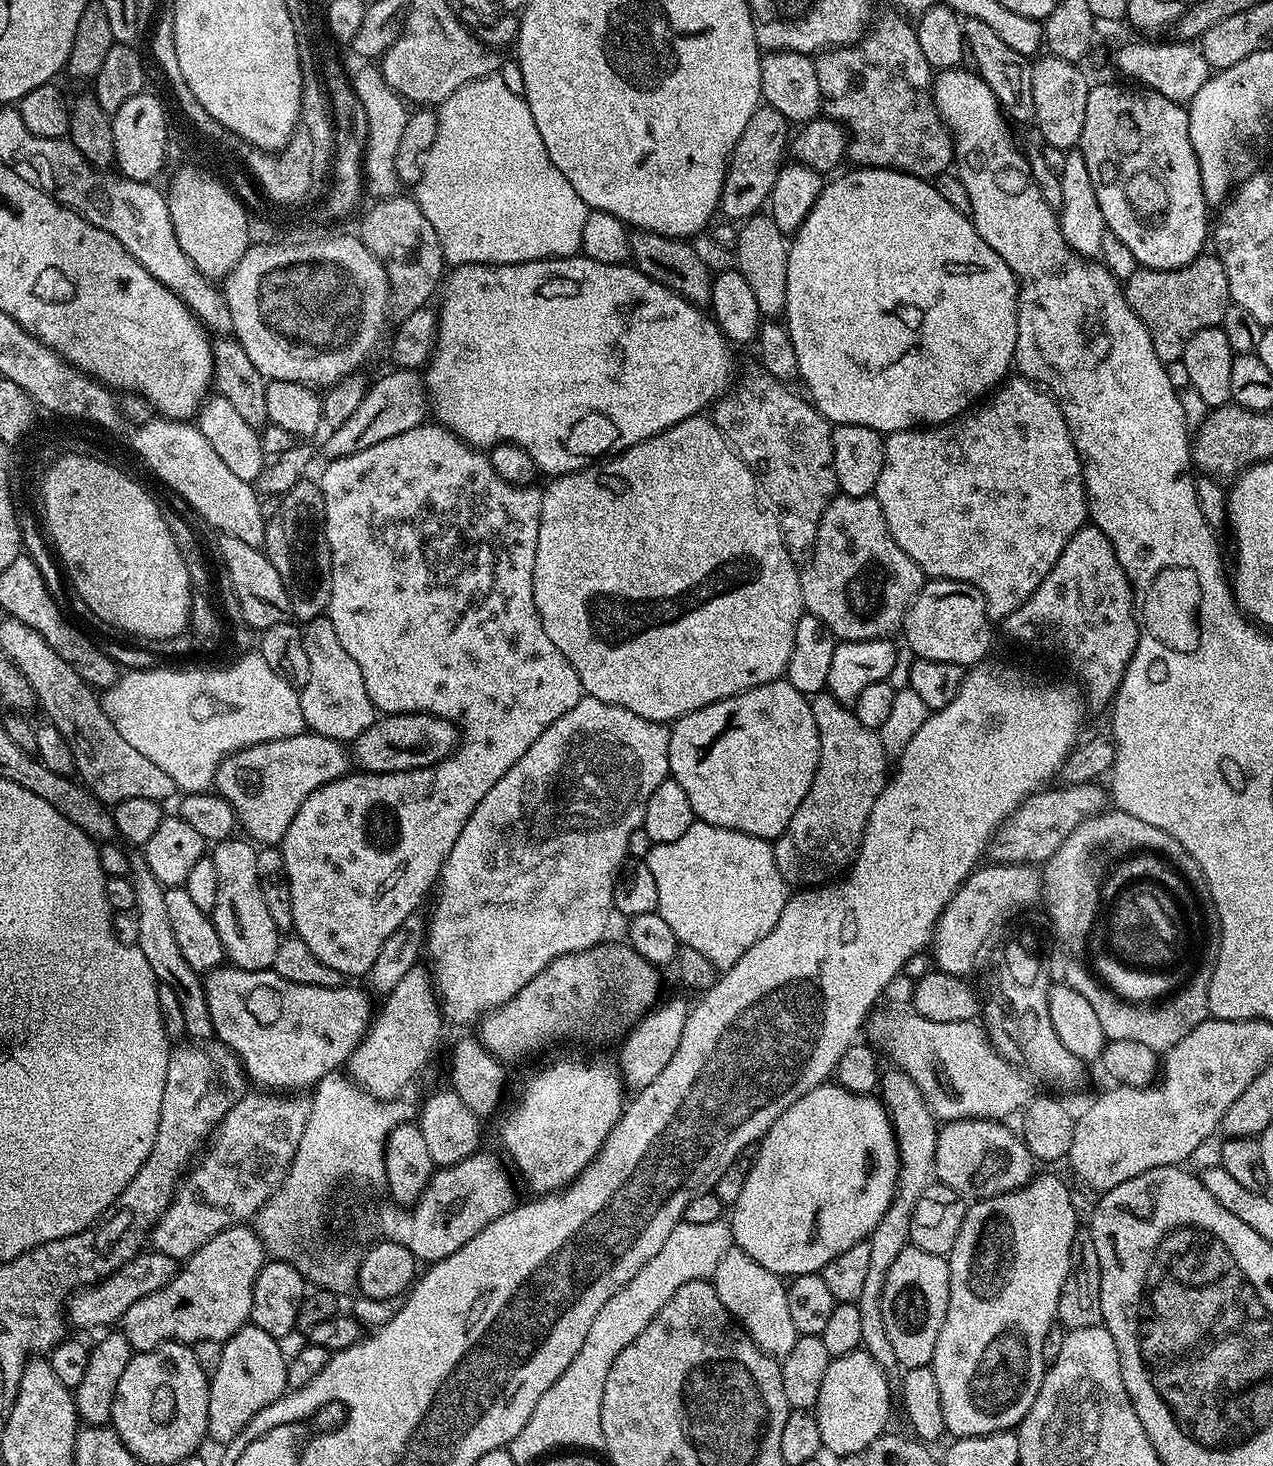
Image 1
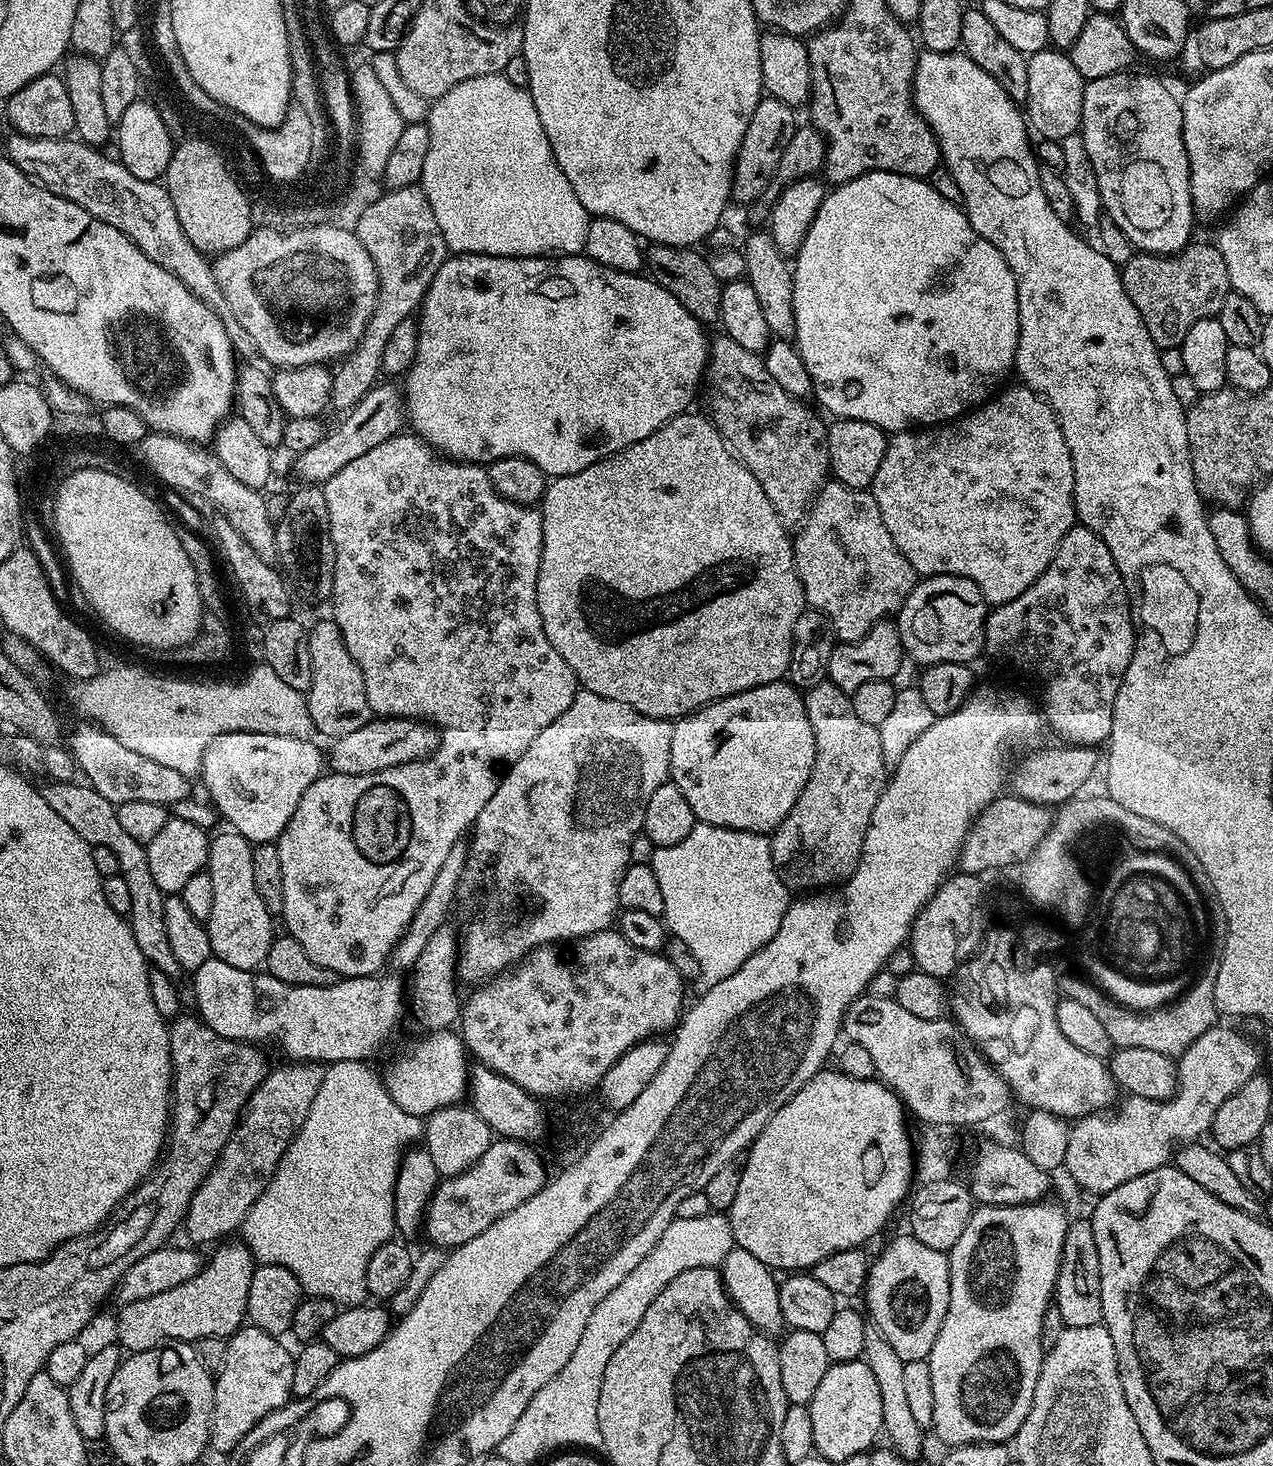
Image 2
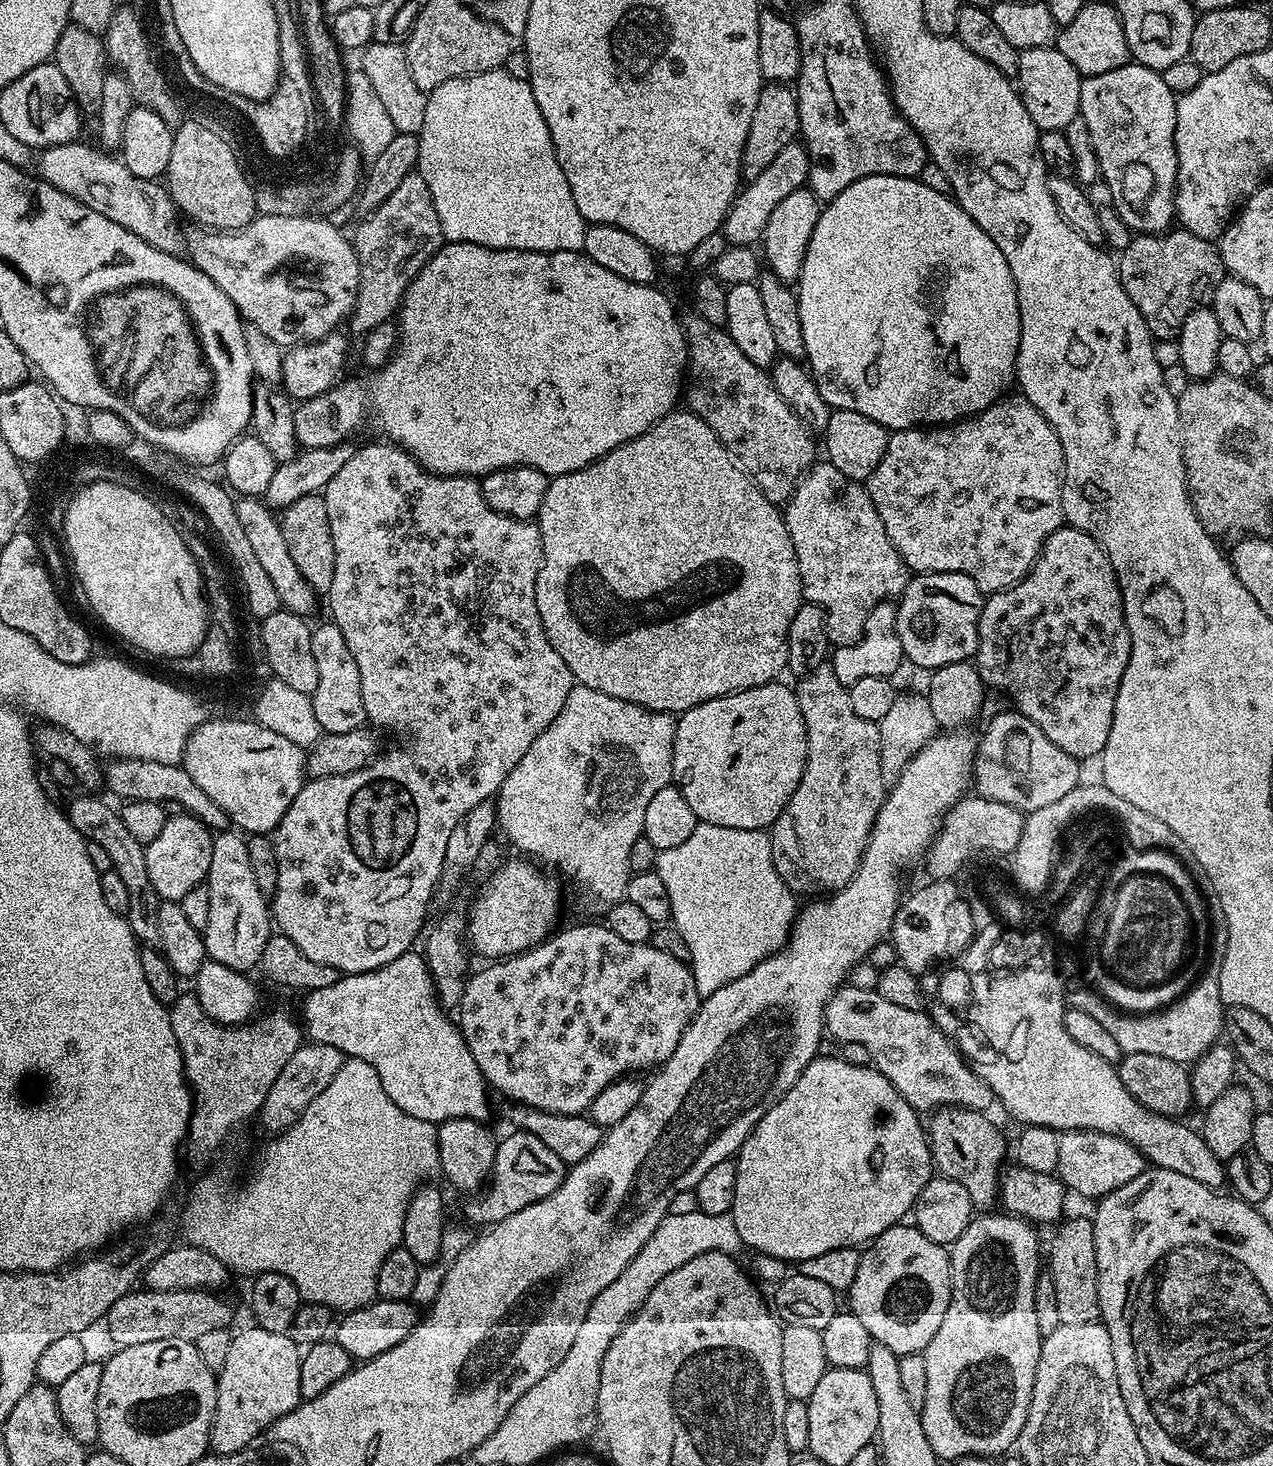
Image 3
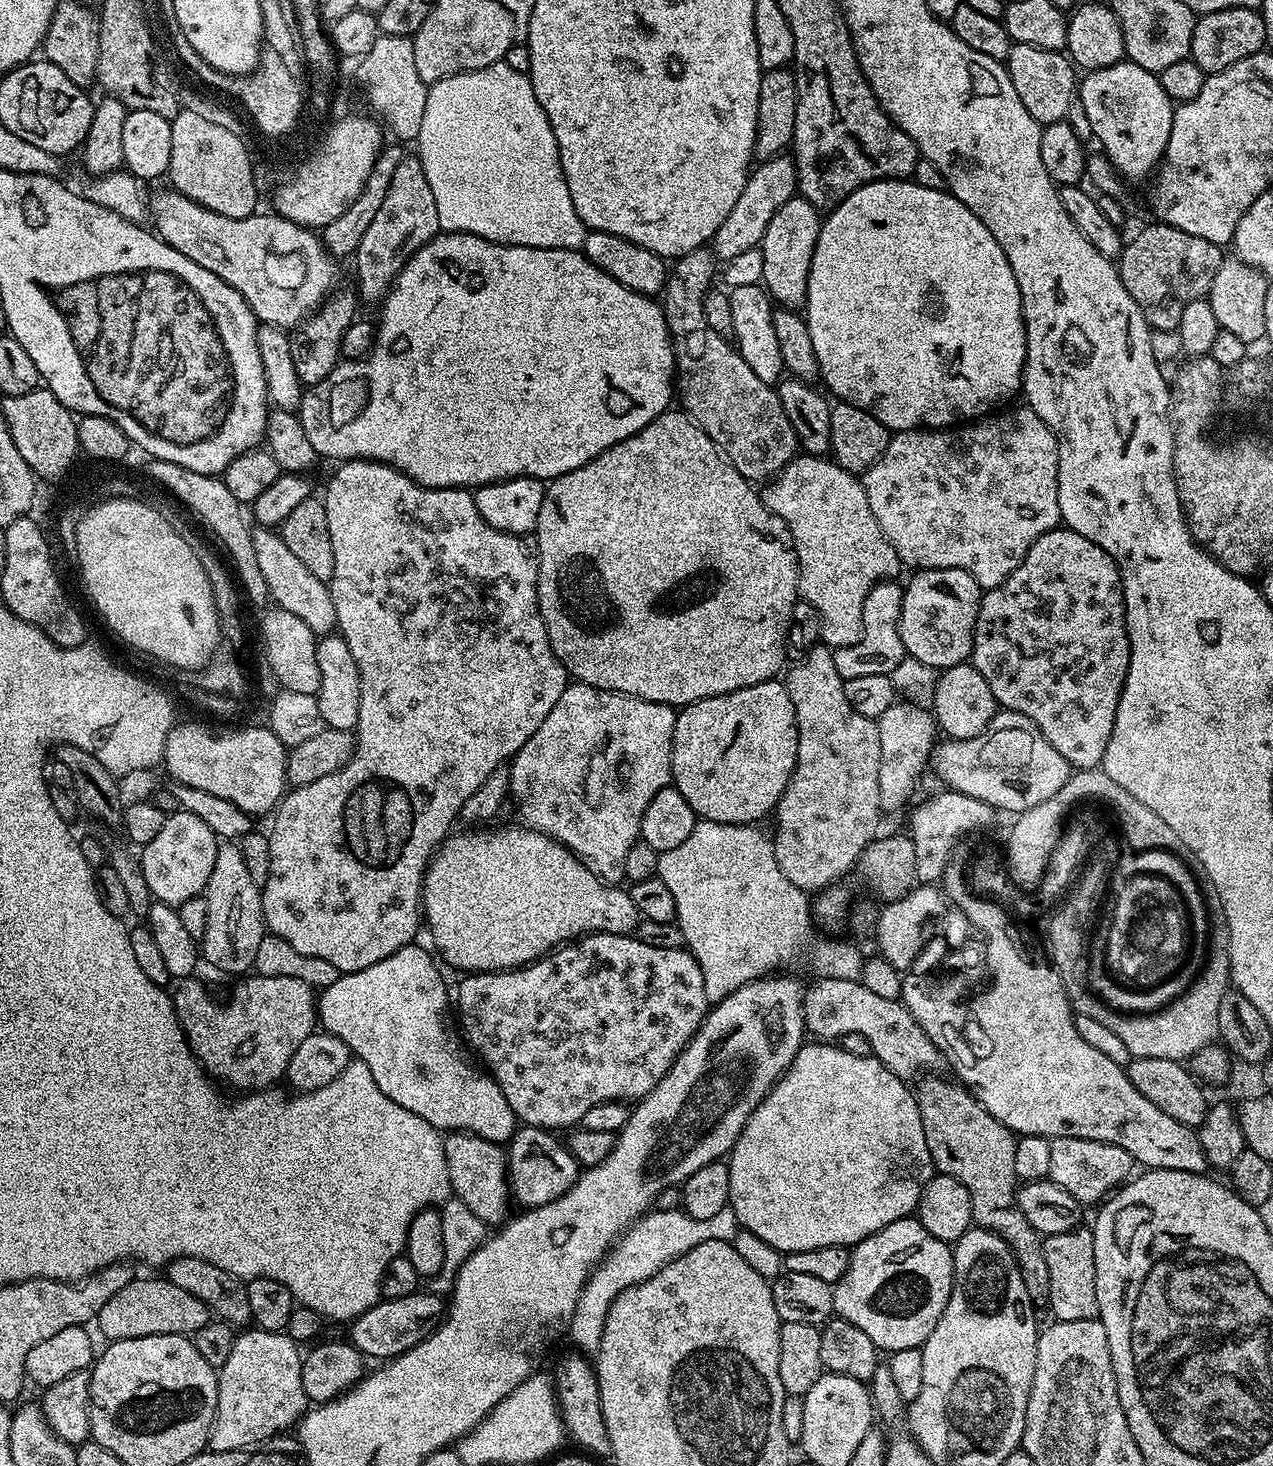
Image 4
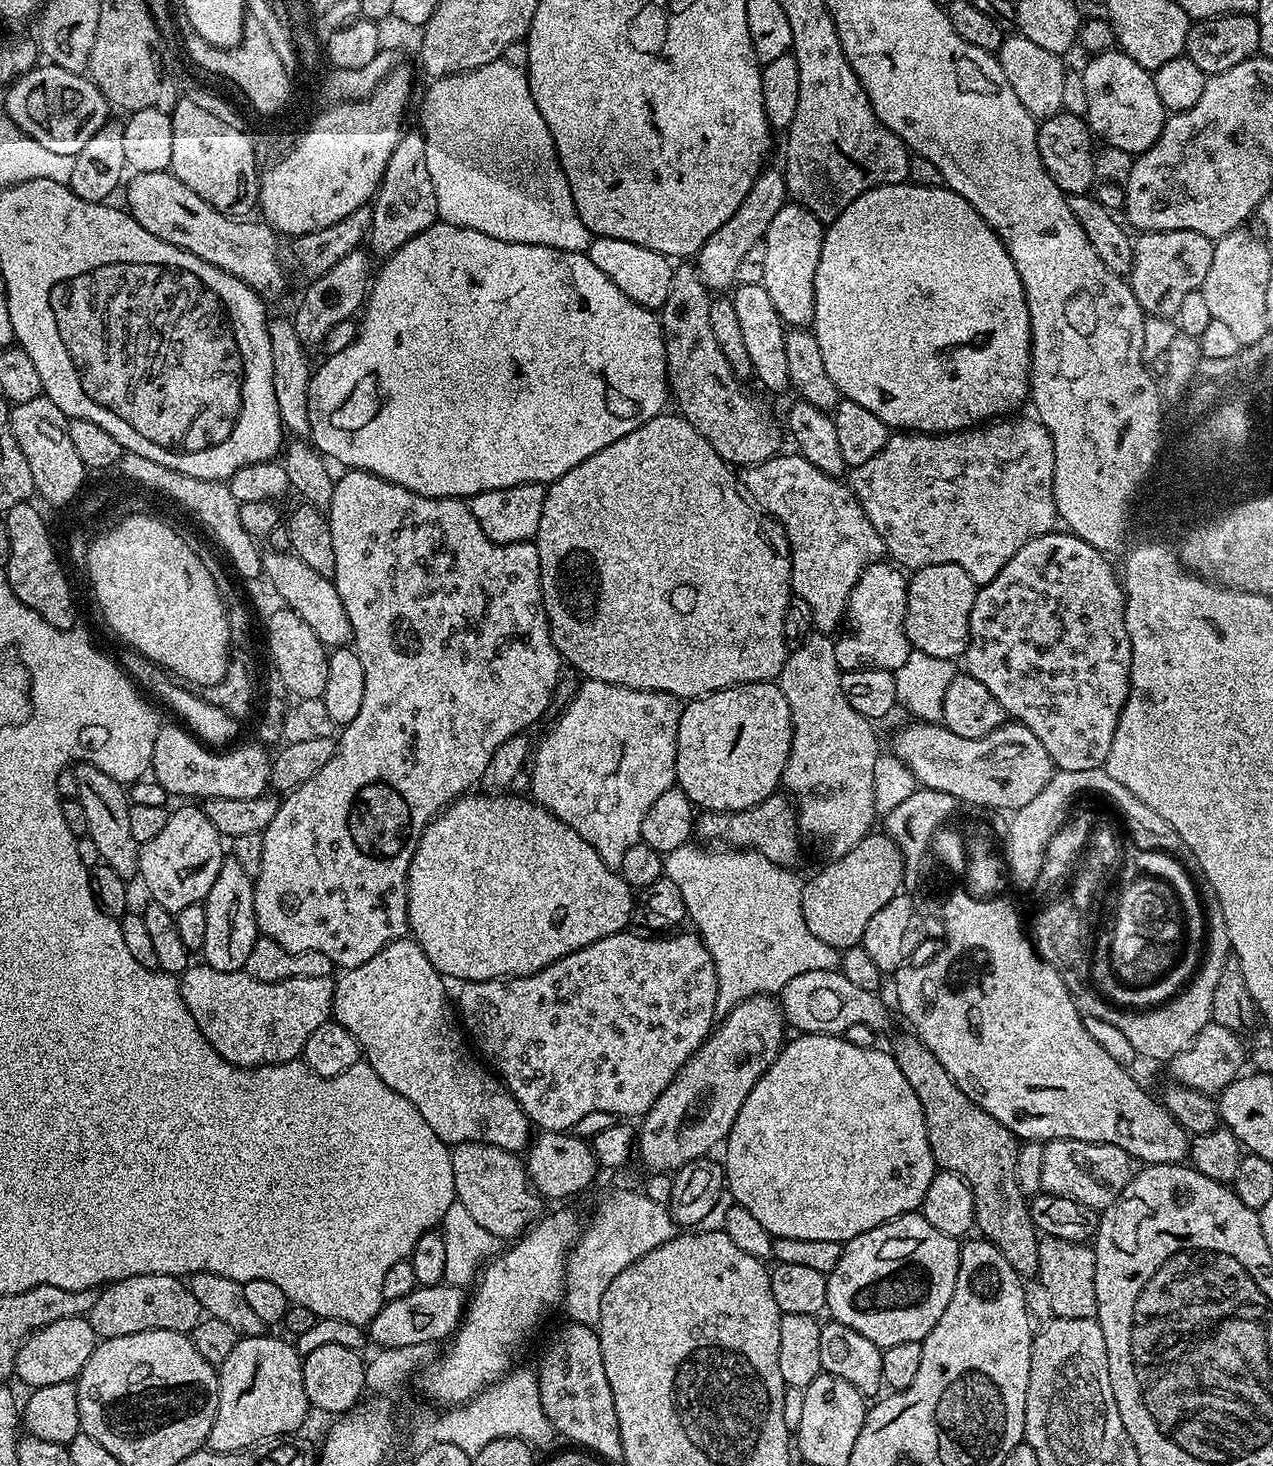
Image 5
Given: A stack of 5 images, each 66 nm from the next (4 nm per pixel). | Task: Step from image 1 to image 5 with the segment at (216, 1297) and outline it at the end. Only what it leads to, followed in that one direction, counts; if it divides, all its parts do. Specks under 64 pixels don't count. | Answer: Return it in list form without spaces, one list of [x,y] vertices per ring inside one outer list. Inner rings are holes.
[[[142,1274],[115,1280],[97,1293],[94,1306],[86,1315],[100,1340],[142,1334],[146,1330],[174,1330],[188,1334],[202,1319],[198,1298],[194,1298],[187,1283],[166,1274]]]

